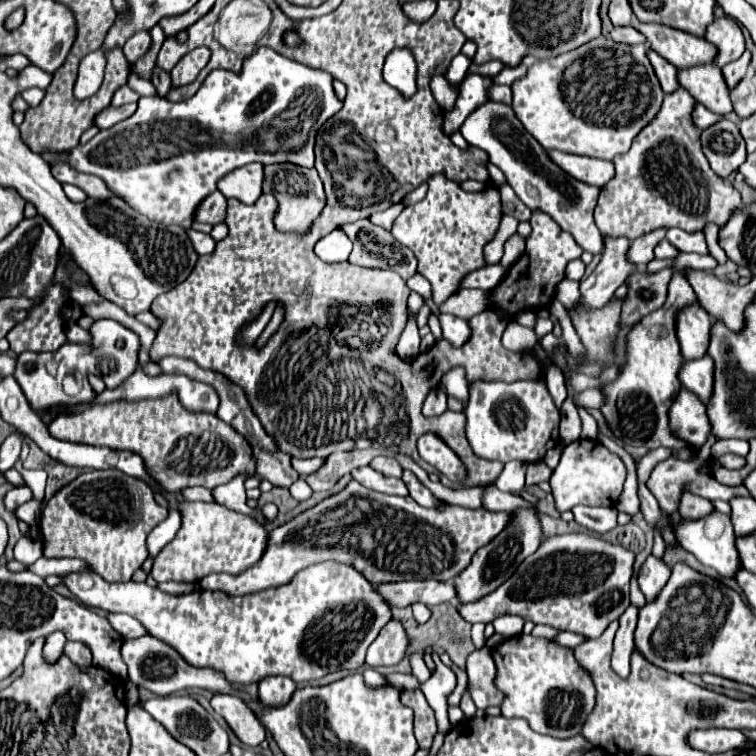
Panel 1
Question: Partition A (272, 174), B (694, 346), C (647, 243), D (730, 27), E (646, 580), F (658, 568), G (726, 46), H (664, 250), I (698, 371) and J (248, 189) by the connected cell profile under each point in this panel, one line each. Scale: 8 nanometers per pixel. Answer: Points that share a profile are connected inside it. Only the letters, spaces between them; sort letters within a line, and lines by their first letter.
A
B
C
D G
E F
H
I
J

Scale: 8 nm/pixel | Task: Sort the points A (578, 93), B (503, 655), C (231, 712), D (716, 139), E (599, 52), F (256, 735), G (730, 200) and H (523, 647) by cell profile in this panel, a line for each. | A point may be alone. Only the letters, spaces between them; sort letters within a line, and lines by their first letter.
A E
B H
C F
D
G

